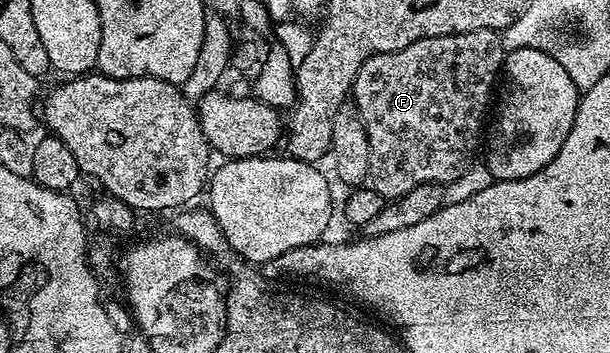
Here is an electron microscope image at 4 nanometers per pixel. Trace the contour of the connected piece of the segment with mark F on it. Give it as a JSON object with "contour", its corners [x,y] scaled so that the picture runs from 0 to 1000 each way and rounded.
{"contour":[[[807,82],[697,105],[656,144],[610,156],[610,167],[598,173],[580,227],[577,286],[587,303],[607,397],[610,533],[643,572],[695,518],[730,530],[736,513],[754,507],[779,465],[777,431],[782,422],[785,431],[793,388],[797,306],[810,263],[810,227],[815,218],[818,227],[825,195],[823,110]]]}

